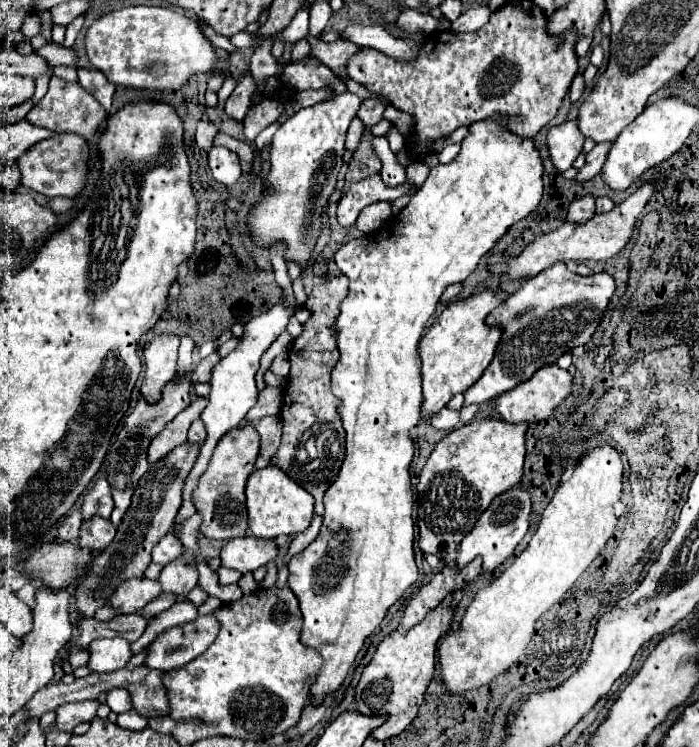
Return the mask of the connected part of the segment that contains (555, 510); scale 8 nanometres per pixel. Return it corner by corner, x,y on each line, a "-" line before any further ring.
601,445
577,461
573,477
557,487
545,507
539,527
525,551
485,589
479,589
465,611
459,631
449,631
441,637
437,657
447,691
465,693
487,685
519,659
531,641
535,619
555,601
563,599
567,589
571,589
613,535
617,525
613,505
621,495
623,463
617,449

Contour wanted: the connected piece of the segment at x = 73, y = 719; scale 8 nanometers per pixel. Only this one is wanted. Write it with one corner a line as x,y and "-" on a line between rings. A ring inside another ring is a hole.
87,699
87,701
77,701
77,703
65,703
57,707
57,727
61,731
71,731
77,723
91,723
97,717
97,699

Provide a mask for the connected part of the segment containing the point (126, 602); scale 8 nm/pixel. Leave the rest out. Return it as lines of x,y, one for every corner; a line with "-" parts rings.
143,577
143,579
127,579
123,585
115,589
109,601
119,613
135,613
157,595
159,595
159,581

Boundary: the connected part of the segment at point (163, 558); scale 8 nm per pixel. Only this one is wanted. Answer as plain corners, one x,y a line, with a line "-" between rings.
167,533
161,543
157,543
157,547
153,549
153,561
161,567
169,565
171,561
179,559
181,555
185,553
185,547
181,545
181,541
173,535
173,533

